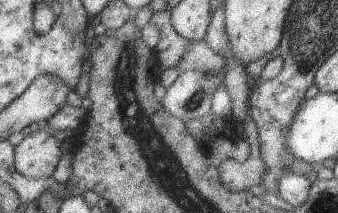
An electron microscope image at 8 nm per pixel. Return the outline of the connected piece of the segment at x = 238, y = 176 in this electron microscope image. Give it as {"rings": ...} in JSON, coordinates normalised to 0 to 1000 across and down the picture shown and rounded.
{"rings":[[[751,714],[719,765],[695,746],[657,746],[645,803],[660,873],[683,901],[707,901],[772,864],[790,779],[772,728]]]}

